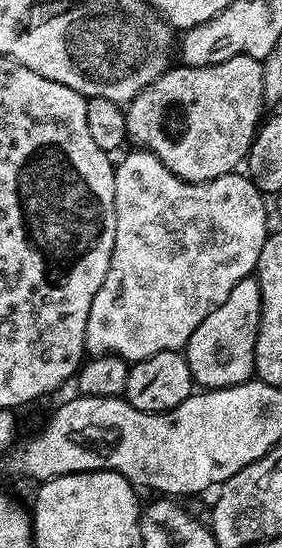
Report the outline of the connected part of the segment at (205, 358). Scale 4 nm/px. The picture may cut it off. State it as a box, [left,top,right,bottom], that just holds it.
[185,277,261,390]

